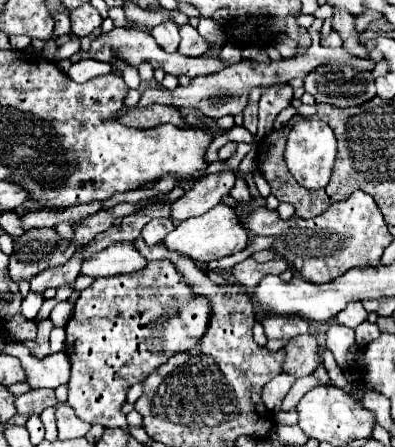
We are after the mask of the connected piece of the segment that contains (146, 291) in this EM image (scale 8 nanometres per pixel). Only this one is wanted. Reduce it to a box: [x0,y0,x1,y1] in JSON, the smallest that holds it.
[65,261,211,431]

